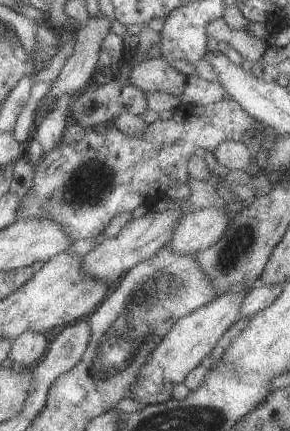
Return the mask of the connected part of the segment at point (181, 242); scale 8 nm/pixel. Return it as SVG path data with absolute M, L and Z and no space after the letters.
M211 206L187 213L167 243L180 254L196 254L218 242L231 225L234 215L225 208Z

